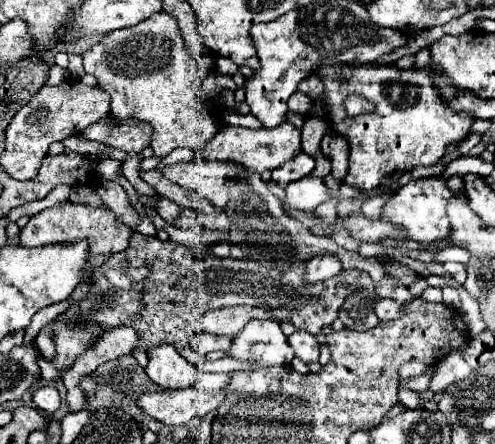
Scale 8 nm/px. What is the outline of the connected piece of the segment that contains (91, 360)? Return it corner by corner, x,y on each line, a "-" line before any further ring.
120,326
120,328
108,330
94,346
88,346
90,350
86,350
80,358
76,358
76,362
72,364
72,370
64,370
60,378
68,390
66,400
72,412
78,412
84,408
84,392
80,388
80,380
90,372
94,372
100,364
112,358
130,354
134,344
138,344
138,336
132,332
132,328

